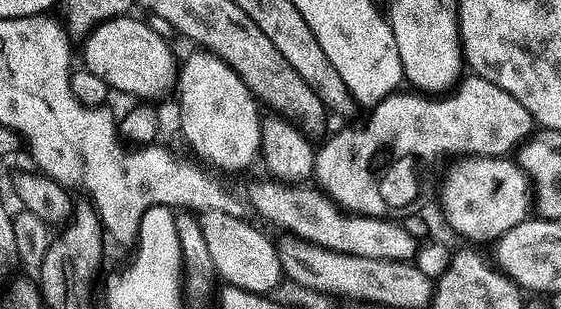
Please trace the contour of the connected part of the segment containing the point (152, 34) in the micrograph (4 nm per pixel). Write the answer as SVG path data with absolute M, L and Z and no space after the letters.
M136 16L120 17L114 21L104 21L97 30L84 38L84 68L99 75L110 90L130 93L137 99L153 99L164 93L172 94L177 87L179 57L173 54L170 42L150 27L148 20L136 21Z

